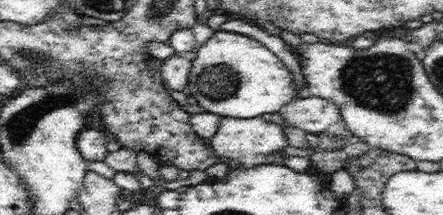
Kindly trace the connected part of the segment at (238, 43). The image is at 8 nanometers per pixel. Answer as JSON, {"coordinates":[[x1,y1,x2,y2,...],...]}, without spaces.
{"coordinates":[[216,31,193,54,192,67,188,76,187,93,197,99,197,104,206,112,223,117,255,118,264,113,276,113,296,97,293,76,286,65,262,43,246,35,228,31]]}

